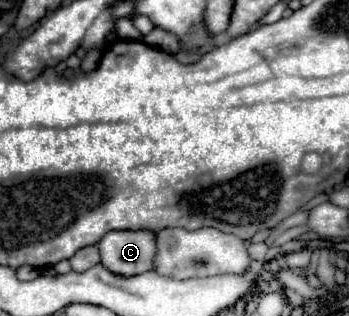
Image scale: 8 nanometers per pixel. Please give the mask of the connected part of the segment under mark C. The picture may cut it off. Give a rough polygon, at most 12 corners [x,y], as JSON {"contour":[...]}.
{"contour":[[109,232],[101,264],[119,276],[153,270],[155,236]]}

